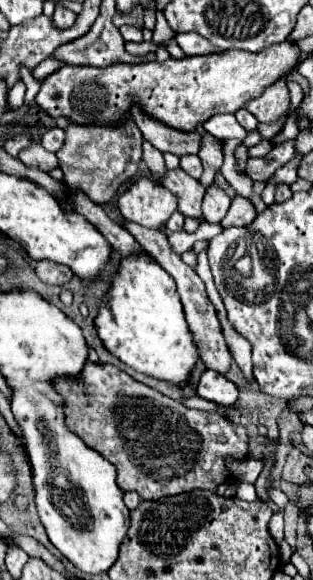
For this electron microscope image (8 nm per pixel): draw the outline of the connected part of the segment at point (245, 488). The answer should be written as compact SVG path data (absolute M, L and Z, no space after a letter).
M245 482L239 483L235 496L244 501L255 501L257 499L257 494L254 484Z

